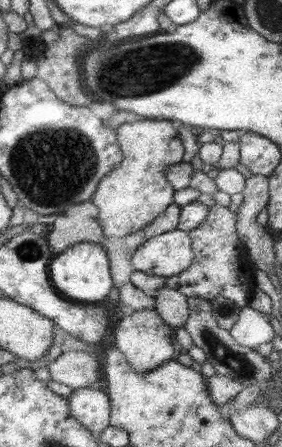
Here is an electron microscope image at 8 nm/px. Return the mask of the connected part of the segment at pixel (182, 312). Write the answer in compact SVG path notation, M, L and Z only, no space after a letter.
M163 286L152 295L154 297L154 310L165 324L175 329L186 324L188 309L184 294Z

